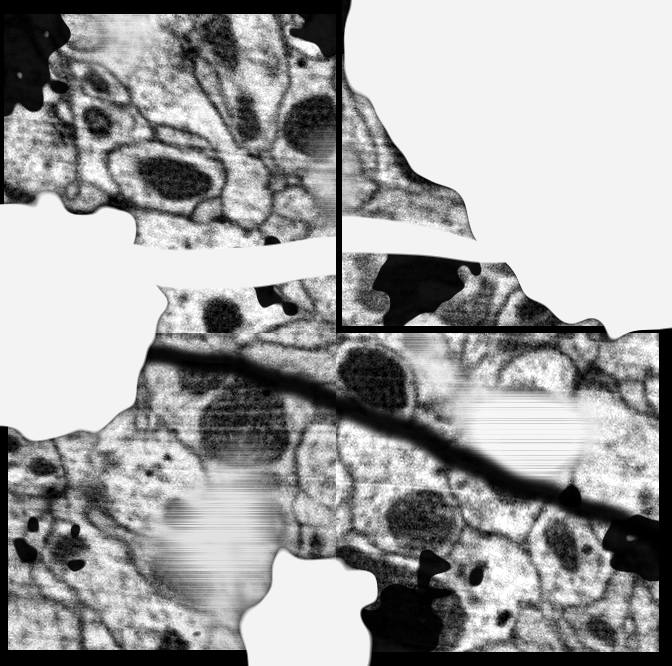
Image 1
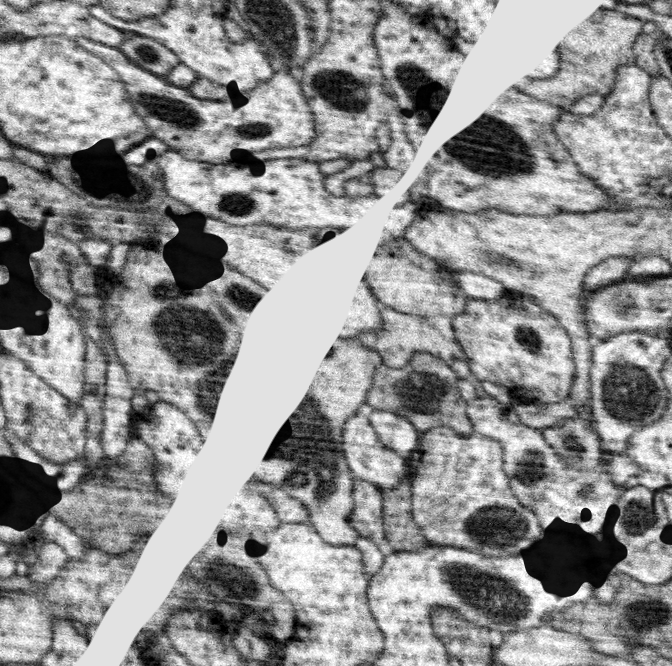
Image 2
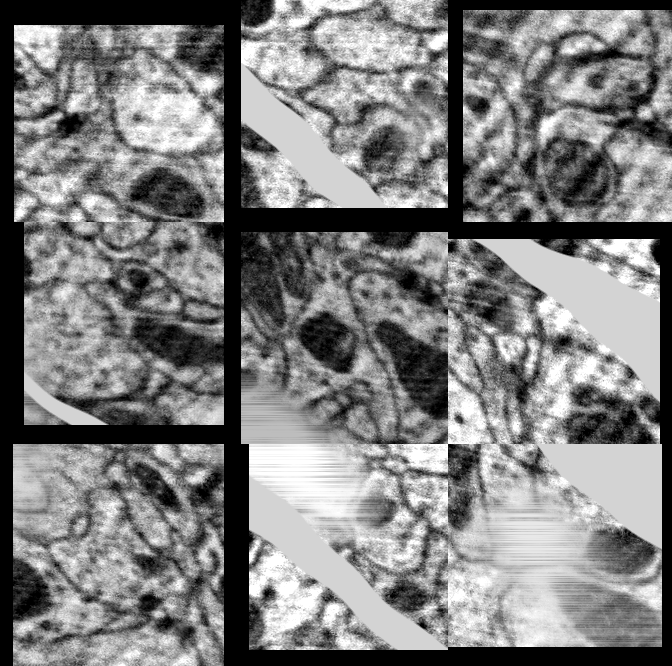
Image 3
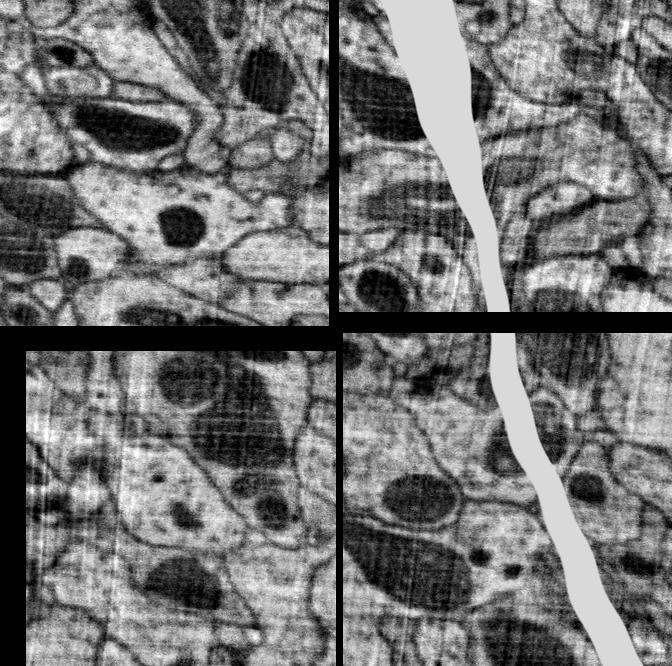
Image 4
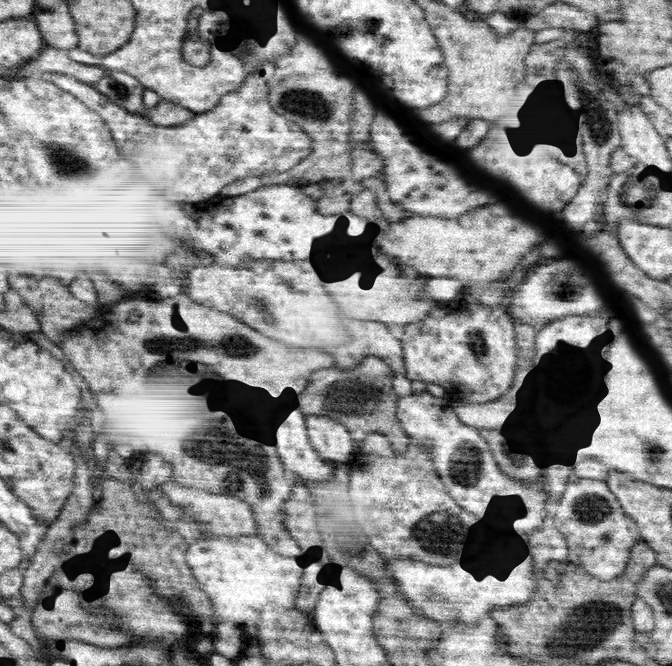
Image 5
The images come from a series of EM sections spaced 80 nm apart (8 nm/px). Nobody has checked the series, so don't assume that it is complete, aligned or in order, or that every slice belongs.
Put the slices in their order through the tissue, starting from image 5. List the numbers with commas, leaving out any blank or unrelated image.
5, 2, 3, 4, 1

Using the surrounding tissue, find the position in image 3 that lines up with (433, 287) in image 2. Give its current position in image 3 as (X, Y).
(410, 47)

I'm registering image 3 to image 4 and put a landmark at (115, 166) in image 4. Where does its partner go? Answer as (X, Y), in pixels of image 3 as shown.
(191, 384)

